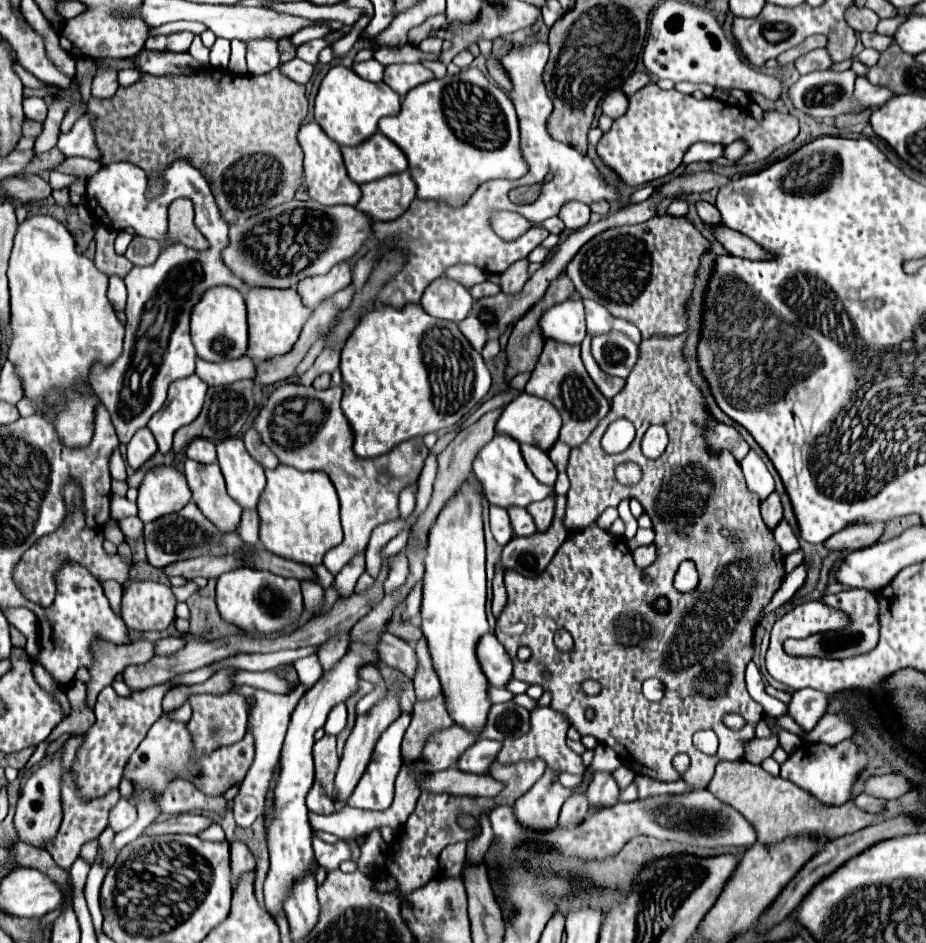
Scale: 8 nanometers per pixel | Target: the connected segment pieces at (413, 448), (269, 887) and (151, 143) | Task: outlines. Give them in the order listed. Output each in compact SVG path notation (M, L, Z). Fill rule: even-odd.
M284 384L274 390L274 394L268 398L266 406L254 420L254 428L262 436L262 442L268 444L272 452L276 452L282 464L294 466L296 470L322 470L336 486L340 498L344 540L324 556L322 564L328 568L330 574L338 574L356 552L366 550L370 534L376 526L400 518L398 494L402 488L418 480L424 460L430 452L424 446L422 438L412 438L404 444L398 444L392 452L376 460L364 460L356 456L352 450L354 436L350 432L346 416L342 414L340 398L340 386L316 390L312 386ZM380 472L390 472L388 484L380 484L376 480Z
M392 592L386 594L384 600L380 600L380 604L372 608L372 612L368 612L368 616L364 616L354 624L354 628L350 630L348 652L340 658L340 662L332 670L322 674L322 678L300 698L300 702L296 704L296 710L292 712L292 720L280 754L280 776L274 790L276 794L274 820L270 822L270 828L268 828L270 872L264 882L264 898L266 898L266 908L274 920L284 914L284 896L288 896L288 884L292 880L298 880L300 876L314 876L318 872L318 862L312 850L312 828L308 824L308 808L304 802L306 794L314 784L314 762L312 762L314 732L324 726L332 706L346 702L350 696L358 692L360 668L366 664L378 662L376 646L372 644L372 640L368 640L368 636L372 636L372 632L380 632L380 628L386 628L386 624L394 618L396 600L400 600L400 596L392 596Z
M206 68L202 72L194 72L194 74L172 74L172 76L152 76L152 74L142 74L142 78L128 86L128 88L118 88L116 96L112 98L110 104L102 104L102 106L88 106L88 112L96 114L96 140L98 140L98 148L100 148L100 162L102 164L112 164L112 162L132 162L136 166L140 166L142 170L148 172L150 176L150 186L146 190L146 196L148 198L156 198L160 196L160 192L164 192L164 182L160 180L160 172L164 168L168 168L172 162L176 160L190 160L190 164L204 172L204 178L210 182L210 188L212 188L212 194L216 198L216 204L220 208L220 216L224 216L226 224L232 226L232 224L240 224L252 216L256 216L256 212L264 212L268 208L274 208L276 204L284 204L288 200L294 198L296 190L302 186L302 150L298 146L298 140L296 140L296 134L300 130L300 124L302 120L306 118L306 112L308 112L308 100L306 100L306 88L304 84L296 84L292 80L288 80L286 76L282 76L276 70L264 74L264 76L236 76L228 70L222 70L222 68Z

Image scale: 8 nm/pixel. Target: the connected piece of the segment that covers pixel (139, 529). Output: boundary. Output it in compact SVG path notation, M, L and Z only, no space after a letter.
M134 516L134 518L124 518L124 520L118 520L118 526L125 538L132 540L138 540L143 536L144 524L143 522Z

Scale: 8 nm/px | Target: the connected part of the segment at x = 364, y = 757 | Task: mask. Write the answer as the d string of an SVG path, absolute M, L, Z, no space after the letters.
M386 692L386 698L382 702L378 702L372 710L368 710L366 714L358 716L354 730L350 732L346 746L344 746L344 754L340 758L340 768L336 774L336 790L338 790L338 798L334 800L336 810L342 810L346 806L348 796L352 794L354 786L358 784L360 776L364 774L364 768L368 766L368 760L372 760L372 748L376 746L376 740L380 738L380 734L400 716L400 706L398 706L398 692Z

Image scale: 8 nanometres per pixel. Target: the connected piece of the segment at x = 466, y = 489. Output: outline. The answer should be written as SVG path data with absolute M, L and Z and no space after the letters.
M466 482L462 490L448 500L430 528L426 554L426 574L422 588L422 632L428 640L432 666L440 678L444 704L454 724L476 732L480 738L486 724L488 708L488 678L476 656L478 640L488 632L486 622L486 572L484 572L484 528L482 504L476 488Z

